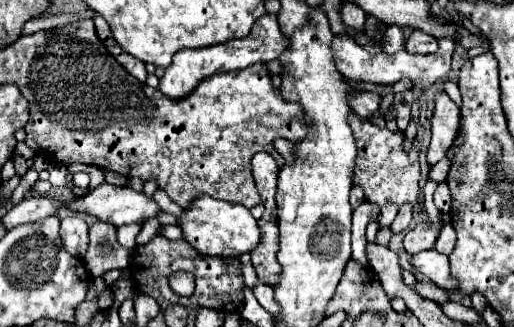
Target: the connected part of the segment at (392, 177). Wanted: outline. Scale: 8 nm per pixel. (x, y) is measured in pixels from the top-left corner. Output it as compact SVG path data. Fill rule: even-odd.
M356 113L348 115L348 125L352 127L354 139L356 139L356 159L354 159L354 173L352 183L362 187L366 201L372 201L374 205L382 207L386 203L394 205L414 205L418 201L420 193L420 141L414 139L410 151L404 149L404 131L390 131L388 127L376 127L370 119L362 119Z

